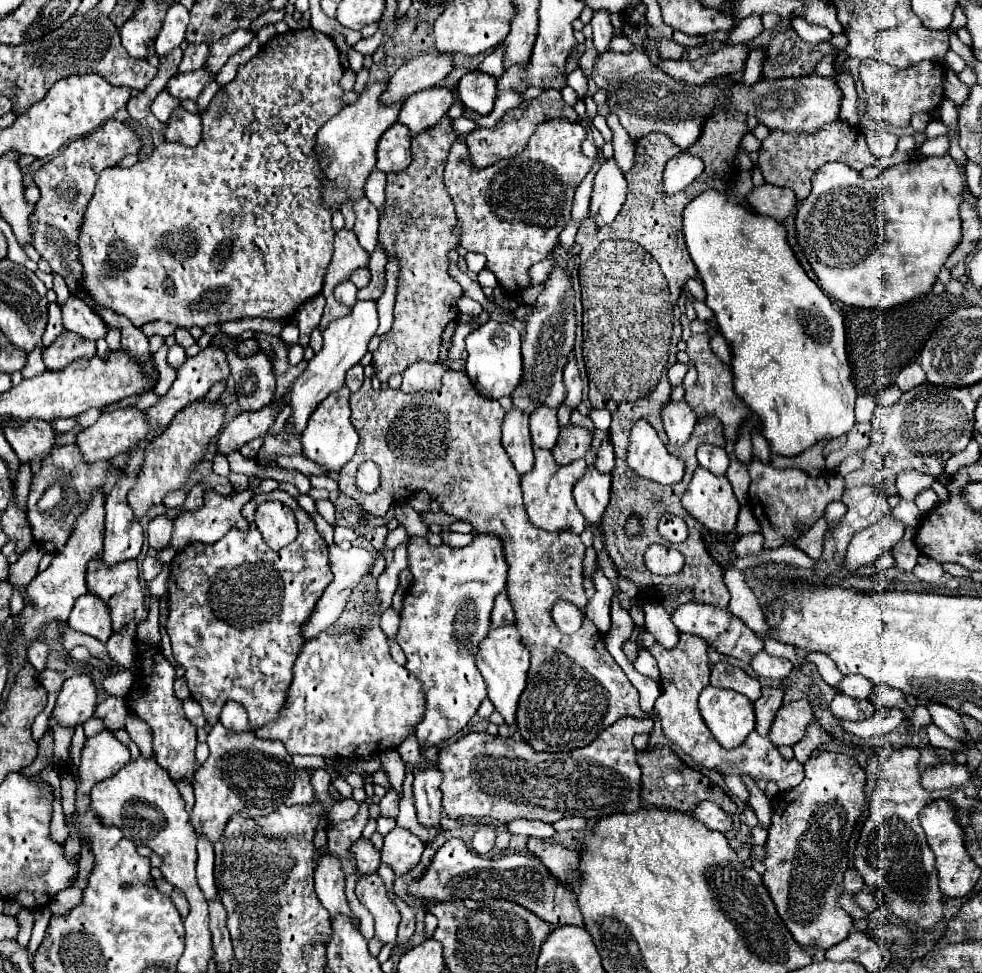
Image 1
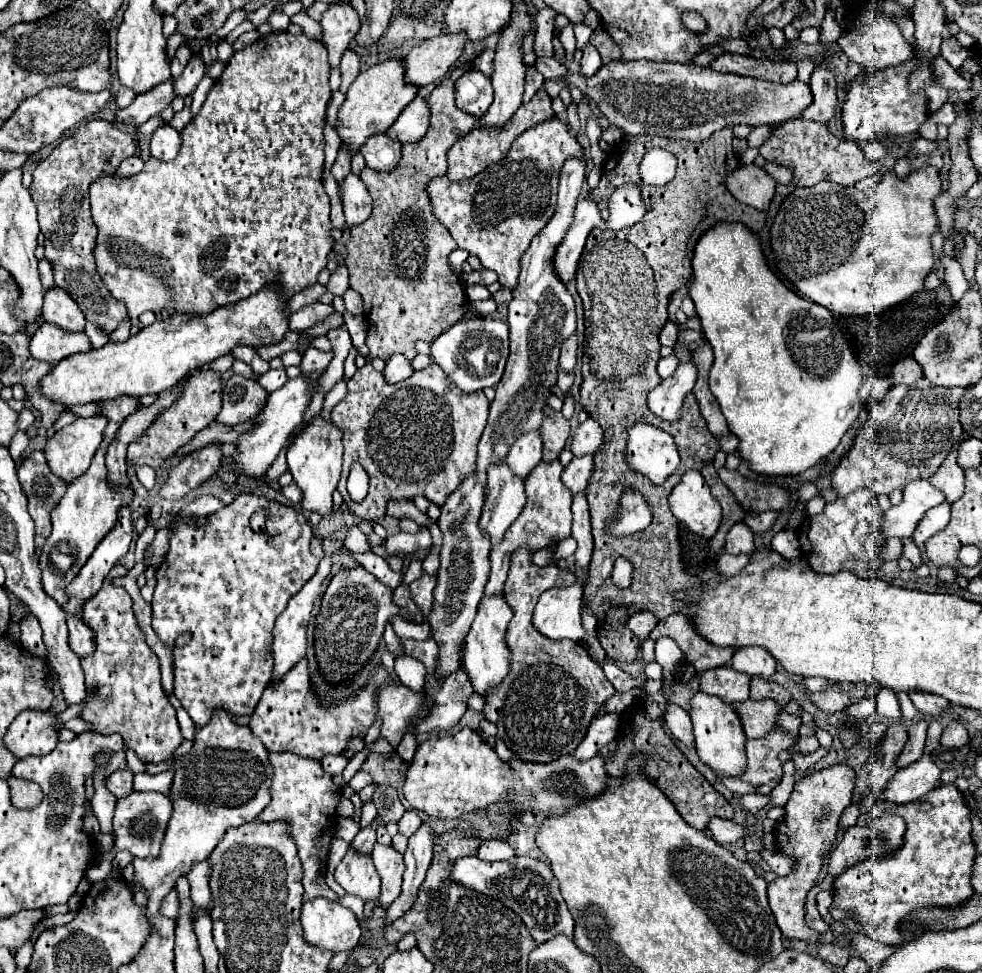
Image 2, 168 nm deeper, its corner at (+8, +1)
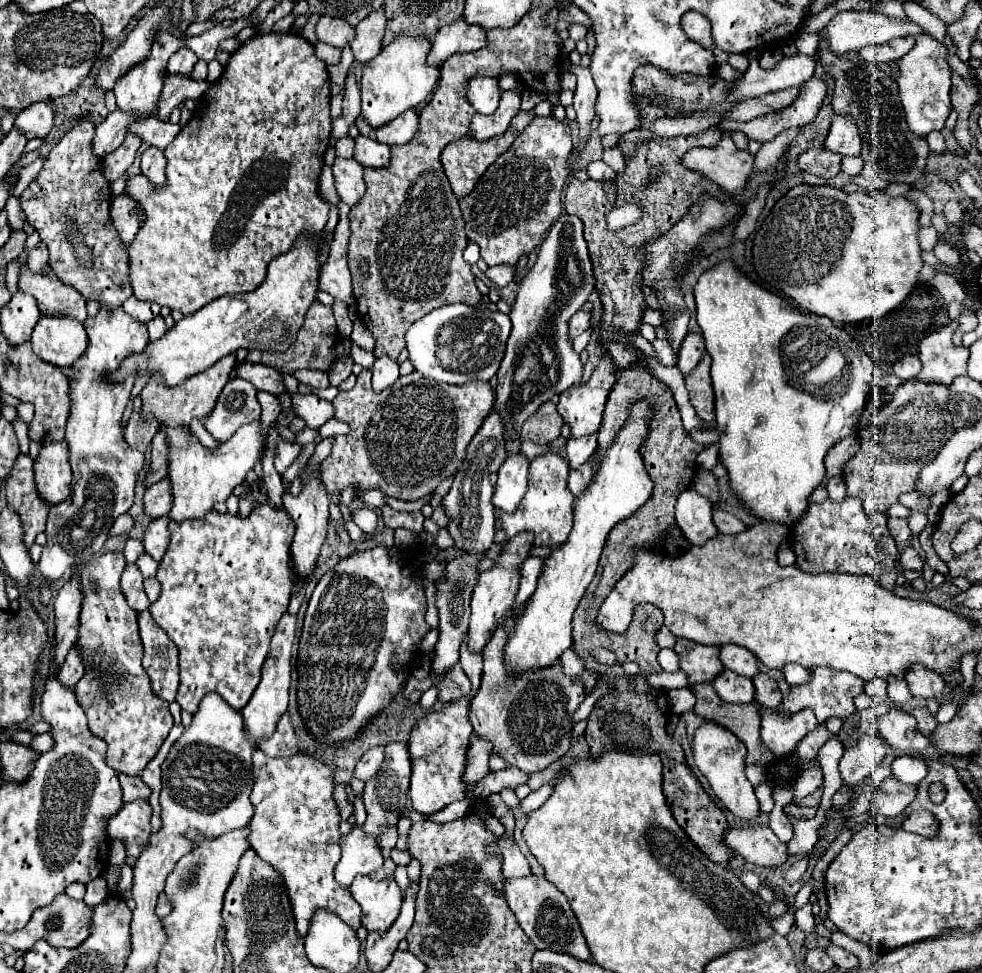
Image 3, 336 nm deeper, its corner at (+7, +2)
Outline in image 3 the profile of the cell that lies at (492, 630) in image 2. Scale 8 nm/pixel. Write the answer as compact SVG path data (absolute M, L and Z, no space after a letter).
M522 532L506 542L500 556L494 560L494 566L488 572L480 572L472 592L472 616L470 616L470 648L472 650L482 650L486 646L486 642L490 640L490 630L514 604L514 598L518 594L518 582L520 582L520 564L530 556L532 548L534 548L532 534Z

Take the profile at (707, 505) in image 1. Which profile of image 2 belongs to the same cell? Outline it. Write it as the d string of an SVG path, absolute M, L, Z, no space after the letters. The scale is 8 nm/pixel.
M687 471L681 477L681 483L677 483L677 487L673 487L671 495L669 495L669 505L671 505L671 513L685 523L693 533L703 535L707 539L711 539L715 535L715 531L721 525L721 505L719 501L711 495L711 489L705 481L705 477L699 471Z

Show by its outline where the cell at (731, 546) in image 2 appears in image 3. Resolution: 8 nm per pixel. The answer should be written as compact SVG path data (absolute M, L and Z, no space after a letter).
M714 508L714 526L718 528L720 534L740 534L746 530L746 526L736 516L732 516L720 508Z

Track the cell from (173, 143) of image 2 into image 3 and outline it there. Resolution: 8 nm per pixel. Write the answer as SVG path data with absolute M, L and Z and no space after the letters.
M146 148L142 152L142 174L148 178L152 186L164 186L166 174L164 174L166 158L164 152L158 148Z

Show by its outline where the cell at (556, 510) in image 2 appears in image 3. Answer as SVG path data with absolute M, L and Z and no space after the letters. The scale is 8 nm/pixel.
M546 452L530 462L530 478L528 478L528 492L522 498L520 506L514 514L506 516L502 514L502 528L506 530L508 538L514 538L518 532L530 530L534 532L534 546L558 546L566 542L570 530L572 530L572 506L574 506L574 494L568 488L568 462L556 454Z

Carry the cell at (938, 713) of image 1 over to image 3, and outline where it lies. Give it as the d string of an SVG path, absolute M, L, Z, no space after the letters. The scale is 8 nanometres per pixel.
M912 666L910 670L906 670L906 682L914 696L942 698L942 688L944 688L942 676L934 674L932 670L926 670L924 666Z

